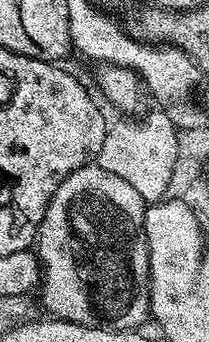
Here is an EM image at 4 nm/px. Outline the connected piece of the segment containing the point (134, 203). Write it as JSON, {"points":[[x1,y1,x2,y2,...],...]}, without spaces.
{"points":[[96,163,84,165,79,171,67,175,67,179,63,179,63,183,55,191,53,202,47,207,47,211,41,220,35,242,37,260,41,263,39,304,46,314,52,315,58,321,70,321,76,325,84,325,84,311,81,310,81,304,74,303,74,296,71,294,75,289,75,283,71,283,71,279,69,279,71,277,69,257,63,255,63,259,61,259,61,225,63,225,63,217,65,217,63,213,65,213,69,199,79,191,79,189,69,189,69,185,97,185,97,189,101,189,101,193,116,201,121,209,125,209,125,213,129,213,129,217,133,217,133,221,137,221,137,217,145,217,147,202,140,197,139,192,135,191,130,183,119,178,118,175,105,171,103,167]]}

